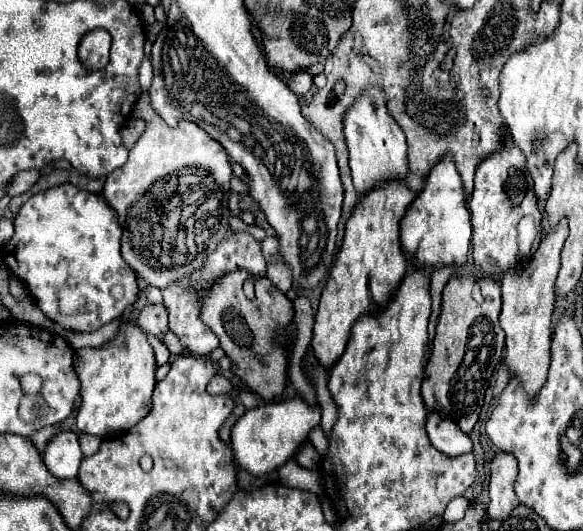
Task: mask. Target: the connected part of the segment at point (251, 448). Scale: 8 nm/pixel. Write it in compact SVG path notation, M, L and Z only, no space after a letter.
M290 399L280 403L266 403L246 411L236 425L232 427L230 447L234 453L234 461L240 469L246 469L250 475L262 477L268 471L284 465L298 447L306 441L308 433L320 423L320 409L306 405L302 399Z

